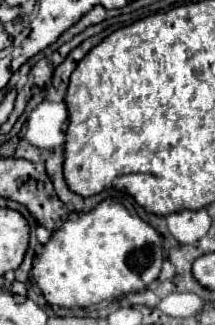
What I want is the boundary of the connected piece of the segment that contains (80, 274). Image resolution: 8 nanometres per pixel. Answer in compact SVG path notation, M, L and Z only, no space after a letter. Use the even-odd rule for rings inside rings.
M102 201L86 215L78 215L74 221L64 221L60 229L56 229L50 241L44 245L44 251L34 259L32 275L48 305L58 307L90 307L100 301L112 301L116 297L142 291L152 281L158 279L160 267L164 261L162 237L156 229L144 223L134 209L128 209L120 201Z

